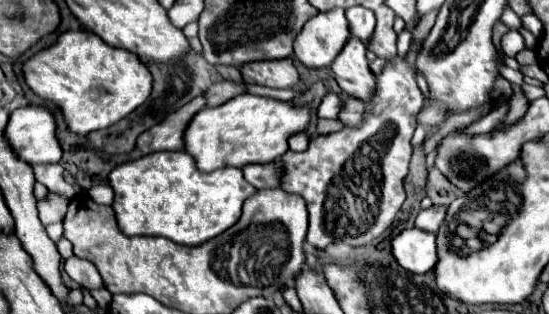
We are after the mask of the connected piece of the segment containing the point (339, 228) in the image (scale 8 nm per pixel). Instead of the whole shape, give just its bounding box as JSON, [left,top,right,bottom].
[282,42,424,248]

